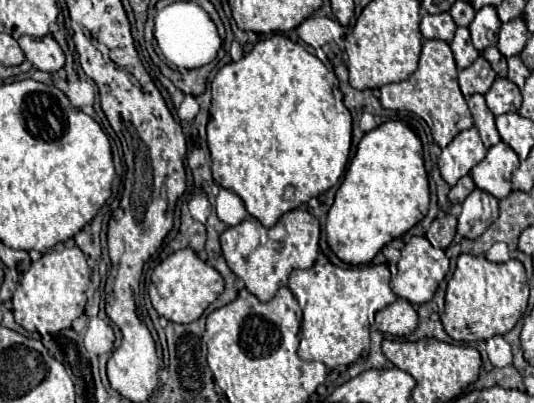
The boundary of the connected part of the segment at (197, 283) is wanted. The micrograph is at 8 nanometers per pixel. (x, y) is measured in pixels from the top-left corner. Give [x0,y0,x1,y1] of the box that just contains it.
[150,249,224,323]

